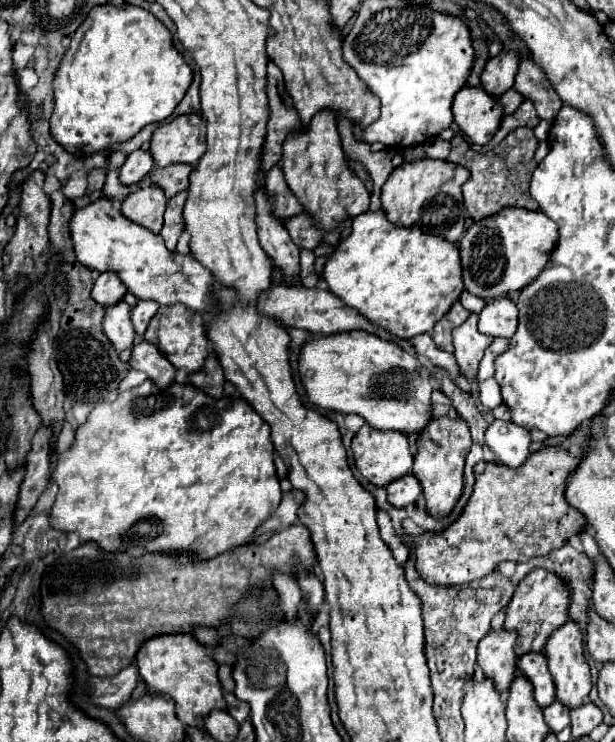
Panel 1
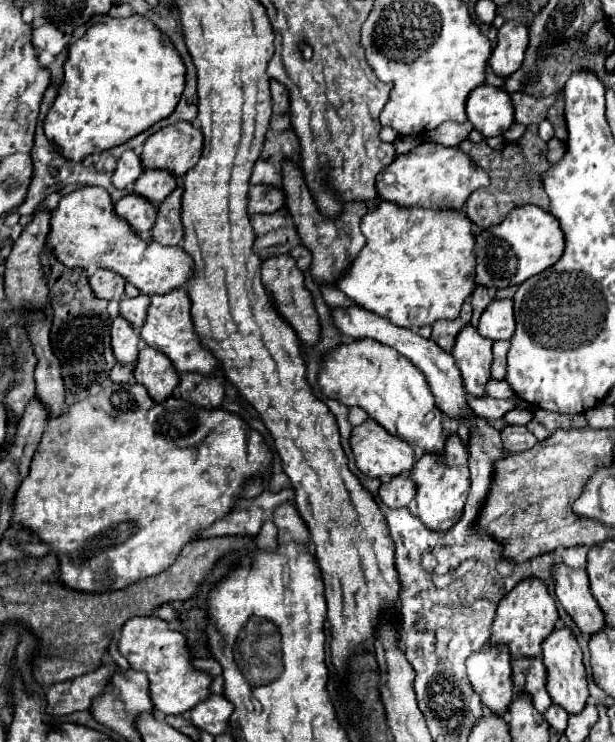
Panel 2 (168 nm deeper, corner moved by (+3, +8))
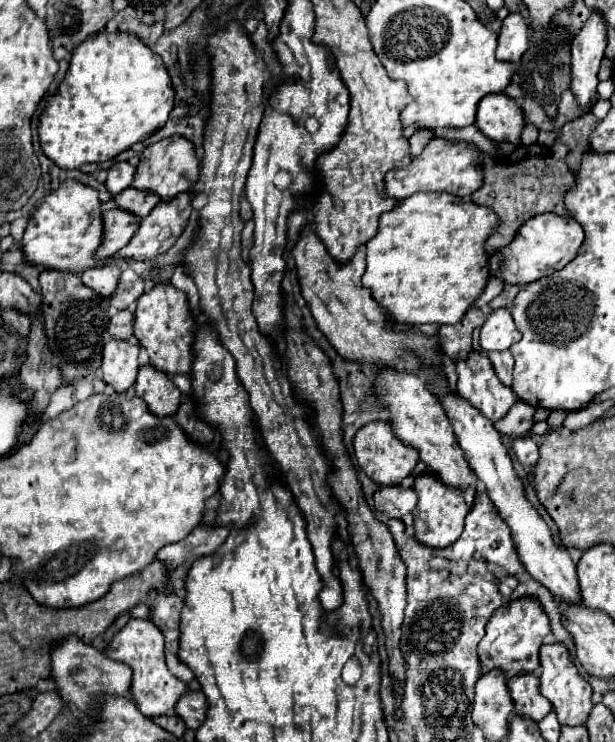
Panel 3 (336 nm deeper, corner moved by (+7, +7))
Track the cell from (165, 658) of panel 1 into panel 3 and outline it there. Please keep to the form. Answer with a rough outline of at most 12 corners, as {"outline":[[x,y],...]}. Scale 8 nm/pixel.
{"outline":[[131,619],[105,651],[133,669],[145,717],[167,715],[189,691],[165,663],[163,633]]}

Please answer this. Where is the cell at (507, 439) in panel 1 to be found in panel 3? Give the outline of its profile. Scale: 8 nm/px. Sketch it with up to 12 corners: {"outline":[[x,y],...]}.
{"outline":[[531,437],[513,439],[513,453],[523,467],[533,467],[539,457]]}

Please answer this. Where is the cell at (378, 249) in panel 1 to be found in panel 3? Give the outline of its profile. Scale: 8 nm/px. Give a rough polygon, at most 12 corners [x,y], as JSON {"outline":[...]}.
{"outline":[[415,193],[361,285],[397,323],[455,325],[485,289],[493,209]]}

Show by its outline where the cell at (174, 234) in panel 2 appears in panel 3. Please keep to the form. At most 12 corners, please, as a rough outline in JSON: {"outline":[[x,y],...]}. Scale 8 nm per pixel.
{"outline":[[189,193],[161,201],[115,257],[169,251],[193,207]]}

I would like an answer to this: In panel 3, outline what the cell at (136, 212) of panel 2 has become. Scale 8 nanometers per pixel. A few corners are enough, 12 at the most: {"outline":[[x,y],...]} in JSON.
{"outline":[[113,207],[103,213],[99,257],[111,257],[139,229],[139,217]]}

